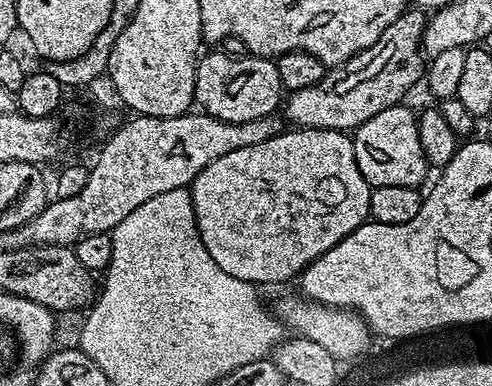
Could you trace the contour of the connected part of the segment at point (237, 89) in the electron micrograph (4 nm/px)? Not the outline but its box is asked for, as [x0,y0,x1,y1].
[195,52,282,122]

